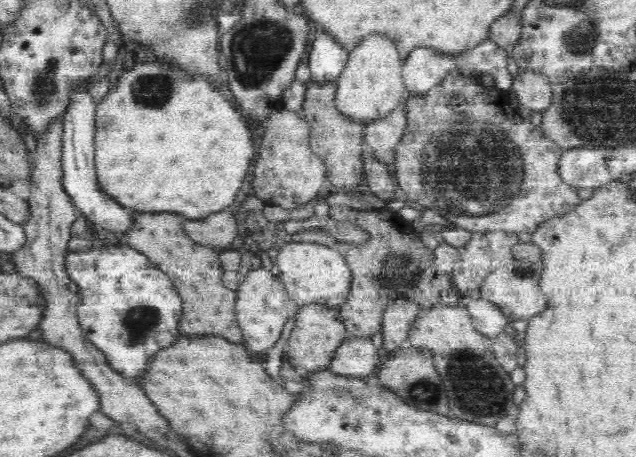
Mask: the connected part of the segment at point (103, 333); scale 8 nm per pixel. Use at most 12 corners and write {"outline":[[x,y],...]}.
{"outline":[[137,248],[66,253],[80,329],[131,382],[183,297]]}

